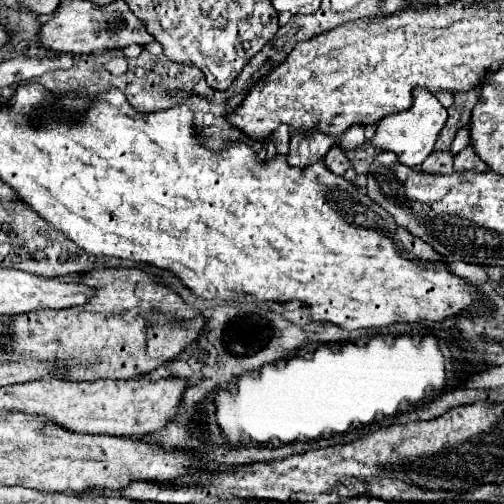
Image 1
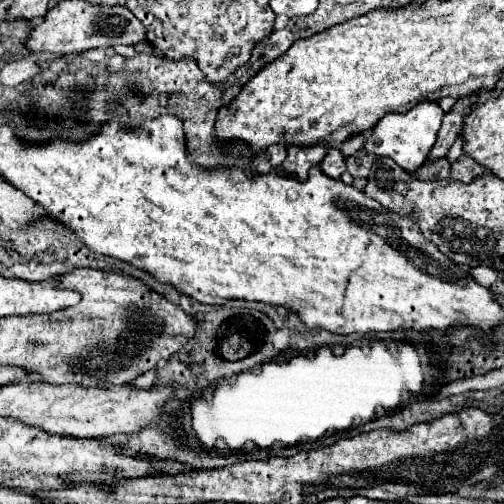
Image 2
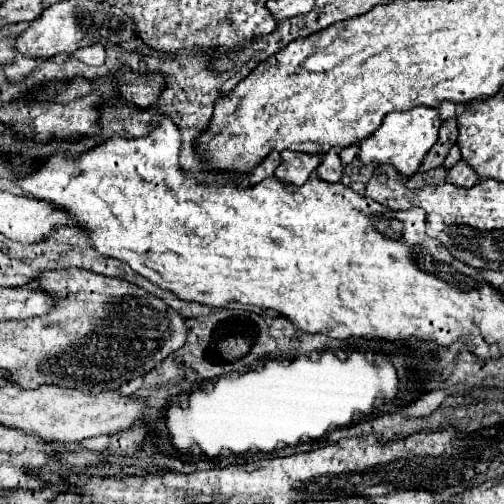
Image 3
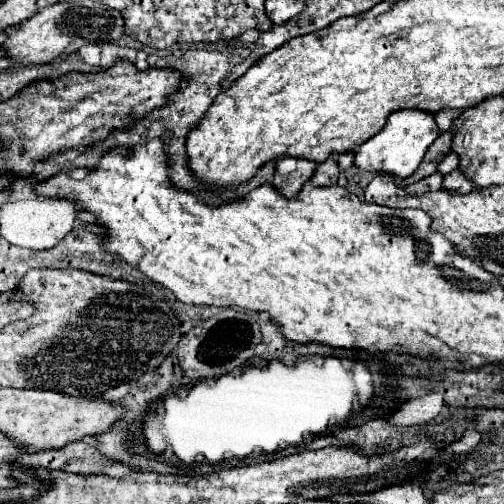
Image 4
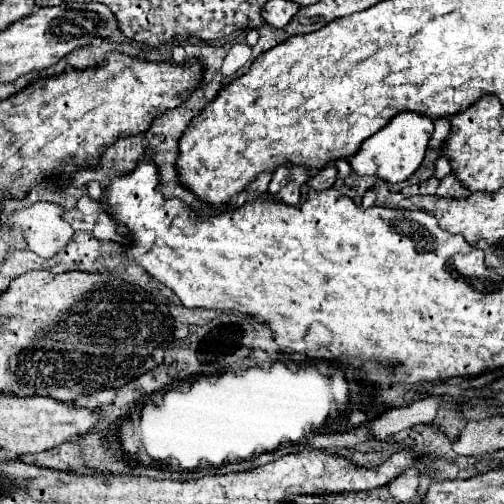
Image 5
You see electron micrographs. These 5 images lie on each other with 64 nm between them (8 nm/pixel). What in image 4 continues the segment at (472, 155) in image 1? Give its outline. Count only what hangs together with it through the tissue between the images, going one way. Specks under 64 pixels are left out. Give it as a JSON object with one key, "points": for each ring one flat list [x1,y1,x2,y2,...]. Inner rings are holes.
{"points":[[458,168,452,170,450,174,444,176,444,186,446,190,452,190,452,192,460,192,460,194,468,194,472,192,476,186,468,180,468,176,464,176,464,172,460,172]]}

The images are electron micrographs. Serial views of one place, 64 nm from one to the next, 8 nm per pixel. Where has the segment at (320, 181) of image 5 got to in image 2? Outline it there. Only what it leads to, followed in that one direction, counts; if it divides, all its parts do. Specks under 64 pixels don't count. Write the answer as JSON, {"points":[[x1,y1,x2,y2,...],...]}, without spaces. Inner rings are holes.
{"points":[[330,148,328,154,324,156,324,160,320,162,320,168,324,174,328,174,332,178,340,178,342,172,346,172,346,160,338,148]]}

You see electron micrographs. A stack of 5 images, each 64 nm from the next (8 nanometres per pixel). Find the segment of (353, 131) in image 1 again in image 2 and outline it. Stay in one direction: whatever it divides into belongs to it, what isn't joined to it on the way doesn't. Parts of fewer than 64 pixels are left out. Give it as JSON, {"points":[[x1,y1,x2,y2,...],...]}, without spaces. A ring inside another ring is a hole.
{"points":[[354,134,354,136,350,136,348,140,344,140,344,142,340,144,340,152,342,152,344,156,352,156,352,154,356,154,356,152,362,148,362,144,364,144,362,134]]}

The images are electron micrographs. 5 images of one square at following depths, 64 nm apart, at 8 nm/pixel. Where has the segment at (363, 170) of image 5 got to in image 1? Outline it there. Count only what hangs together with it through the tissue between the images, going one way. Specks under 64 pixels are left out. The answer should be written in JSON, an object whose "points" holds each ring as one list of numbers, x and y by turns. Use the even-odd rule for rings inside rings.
{"points":[[416,88,414,102,408,110,400,114,388,114,378,122,378,130,376,130,376,136,372,138,372,144,380,150,392,150,402,164,416,168,434,150,436,138,444,128,446,120,448,120,448,110,438,102,438,98,426,88]]}

